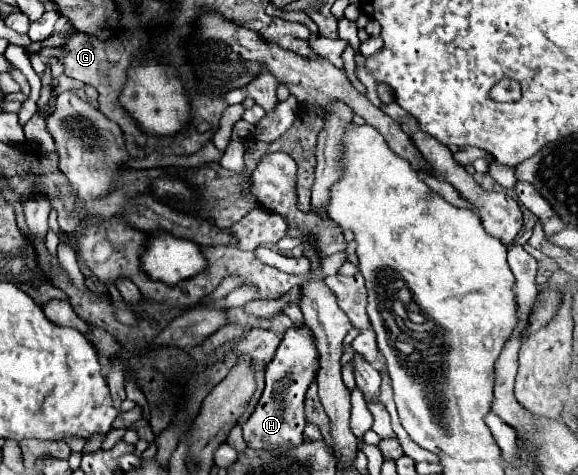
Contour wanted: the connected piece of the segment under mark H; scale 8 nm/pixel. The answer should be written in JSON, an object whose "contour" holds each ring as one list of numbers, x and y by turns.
{"contour":[[290,327,284,333,282,343,276,349,276,355,272,363,268,363,264,373,264,393,250,415,250,419,242,425,244,441,252,449,264,449,264,451,284,451,284,447,298,447,304,437,304,395,314,381,318,371,318,355,314,345,314,335,308,331,308,327]]}

